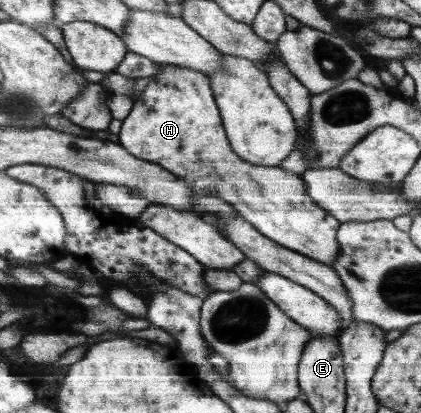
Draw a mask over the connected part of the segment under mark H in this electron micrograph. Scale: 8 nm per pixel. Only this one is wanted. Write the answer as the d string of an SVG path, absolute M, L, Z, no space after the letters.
M170 64L159 65L160 72L145 81L145 90L141 96L134 99L130 114L122 122L121 130L117 133L119 143L130 154L148 162L160 163L166 170L173 171L178 178L190 184L198 197L215 195L231 204L240 217L253 223L262 234L274 242L331 266L340 257L337 233L342 222L310 198L308 188L299 174L278 166L254 165L246 162L232 149L208 76L190 68Z

